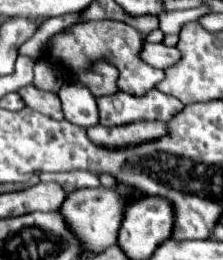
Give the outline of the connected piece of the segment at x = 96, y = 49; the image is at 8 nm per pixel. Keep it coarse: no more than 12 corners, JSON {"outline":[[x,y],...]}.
{"outline":[[117,20],[83,22],[49,38],[69,70],[95,58],[119,68],[119,90],[141,96],[165,78],[139,56],[141,32]]}

